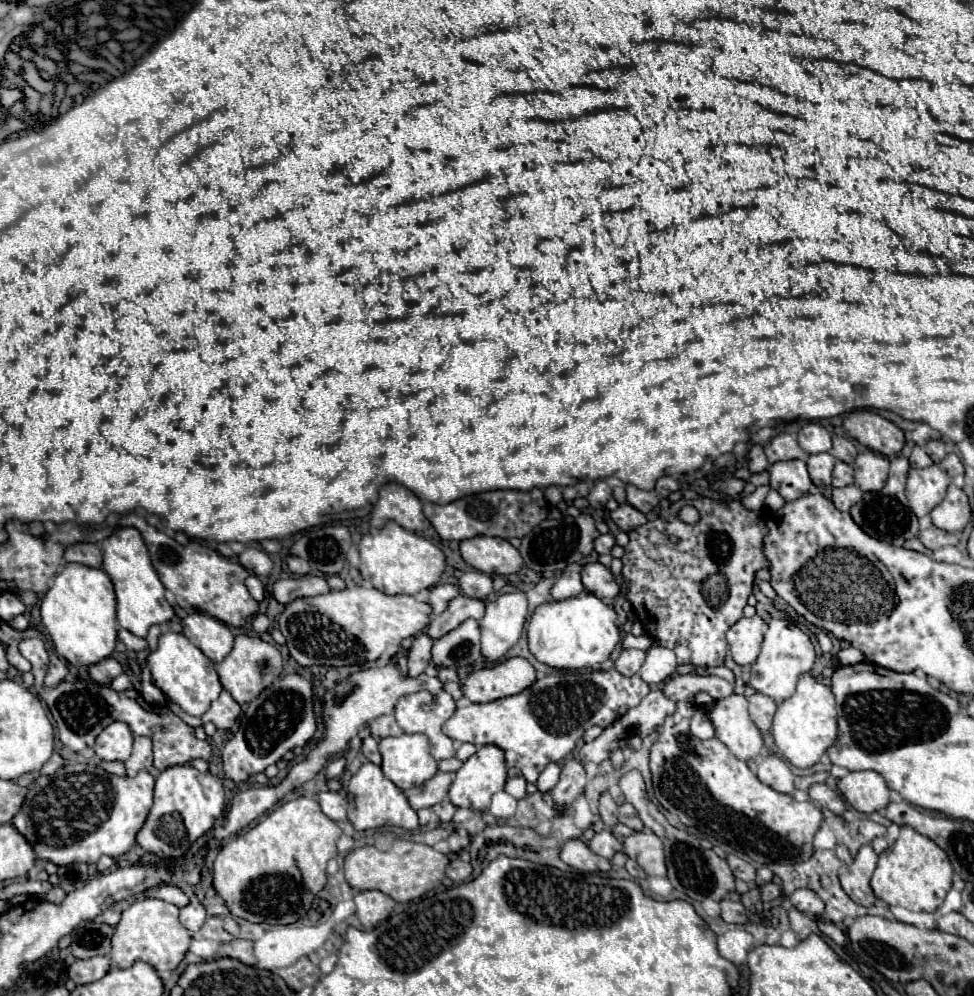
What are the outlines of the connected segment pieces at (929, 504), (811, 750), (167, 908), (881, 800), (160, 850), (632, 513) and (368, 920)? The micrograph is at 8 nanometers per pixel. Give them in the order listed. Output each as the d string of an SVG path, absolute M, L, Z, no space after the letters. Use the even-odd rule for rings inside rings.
M938 465L926 469L910 469L906 481L906 497L916 517L930 513L944 499L950 481L952 479Z
M806 673L804 677L800 677L796 693L784 699L774 713L772 737L776 741L776 747L792 765L806 769L820 761L822 753L826 753L826 749L836 741L836 733L838 725L836 725L834 693L828 685L818 683L814 675Z
M160 899L134 901L126 911L122 911L122 917L114 927L110 953L112 965L124 969L130 967L134 961L144 961L152 965L160 975L166 971L174 971L184 959L192 939L188 929L178 921L178 911L180 909L176 905Z
M850 771L838 779L838 789L860 813L874 813L890 803L890 789L876 771Z
M192 765L168 767L156 777L154 805L152 805L152 811L146 819L146 825L140 829L140 833L136 837L136 843L144 851L150 851L150 853L160 855L160 857L182 857L190 851L190 845L198 837L202 837L206 831L212 829L214 821L222 815L222 811L224 811L224 787L222 787L222 781L218 777L214 777L210 773L200 773Z
M628 503L618 505L618 509L614 509L614 511L610 513L610 517L614 519L614 523L616 523L622 531L632 531L634 527L646 523L646 515L640 513L638 509L632 509L632 505L628 505Z
M360 891L354 895L356 915L366 929L374 929L380 921L388 919L394 909L394 899L382 891Z

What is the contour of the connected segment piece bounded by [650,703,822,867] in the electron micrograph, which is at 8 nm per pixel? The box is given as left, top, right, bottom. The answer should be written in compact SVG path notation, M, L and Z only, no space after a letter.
M678 703L676 713L674 713L672 717L668 717L666 723L662 725L660 739L658 739L658 743L652 747L652 753L650 753L650 771L652 771L652 781L654 781L654 793L656 793L658 801L660 801L660 805L662 805L664 809L668 809L674 817L678 817L684 825L688 825L688 827L696 827L700 833L704 833L704 835L716 839L718 843L726 843L726 845L730 845L734 851L742 853L742 855L744 855L744 857L746 857L754 867L770 865L770 863L800 863L800 861L810 859L812 853L814 853L812 839L814 839L816 831L820 829L820 825L822 825L822 811L820 811L812 801L796 801L794 797L784 795L784 793L778 793L778 791L774 791L772 787L764 785L764 783L762 783L762 781L760 781L760 779L758 779L758 777L748 769L748 765L746 765L744 761L740 761L738 757L734 757L734 755L728 751L728 747L726 747L722 741L718 741L718 739L702 741L702 739L694 737L694 735L688 731L688 725L690 725L690 713L696 711L696 709L692 709L692 707L694 707L692 703Z

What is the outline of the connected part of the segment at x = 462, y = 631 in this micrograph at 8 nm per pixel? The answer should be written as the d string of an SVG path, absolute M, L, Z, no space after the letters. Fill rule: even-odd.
M476 619L464 621L444 637L434 641L432 661L436 667L470 667L482 659L480 651L480 627Z

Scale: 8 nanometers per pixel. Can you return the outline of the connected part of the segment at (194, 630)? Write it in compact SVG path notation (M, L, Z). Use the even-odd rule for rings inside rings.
M202 611L188 613L182 621L182 627L184 627L184 635L198 649L202 649L202 653L208 659L216 663L222 661L232 651L234 635L230 627L208 613L202 613Z

